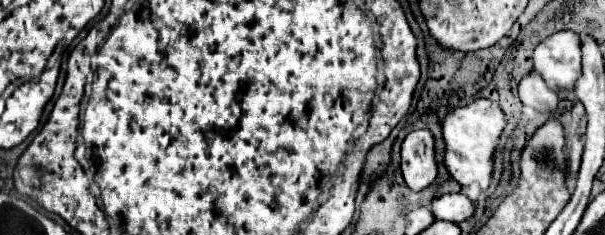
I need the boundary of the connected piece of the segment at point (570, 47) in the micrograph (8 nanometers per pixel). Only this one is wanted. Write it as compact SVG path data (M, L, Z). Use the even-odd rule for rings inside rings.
M560 30L548 38L544 38L536 50L534 50L534 72L544 78L544 82L556 90L556 88L568 88L572 90L582 74L582 40L572 30Z

